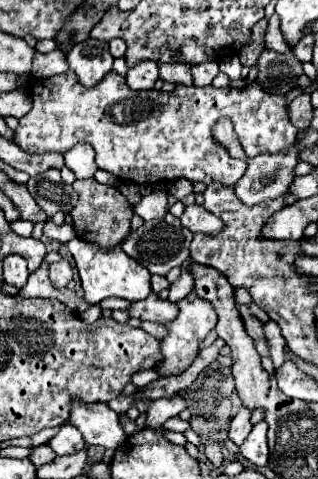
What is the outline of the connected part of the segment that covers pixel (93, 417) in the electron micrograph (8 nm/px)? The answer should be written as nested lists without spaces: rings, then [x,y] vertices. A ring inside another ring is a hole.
[[[72,400],[68,420],[82,432],[88,444],[116,450],[126,440],[124,430],[118,426],[118,414],[106,402],[88,406],[86,402]]]

